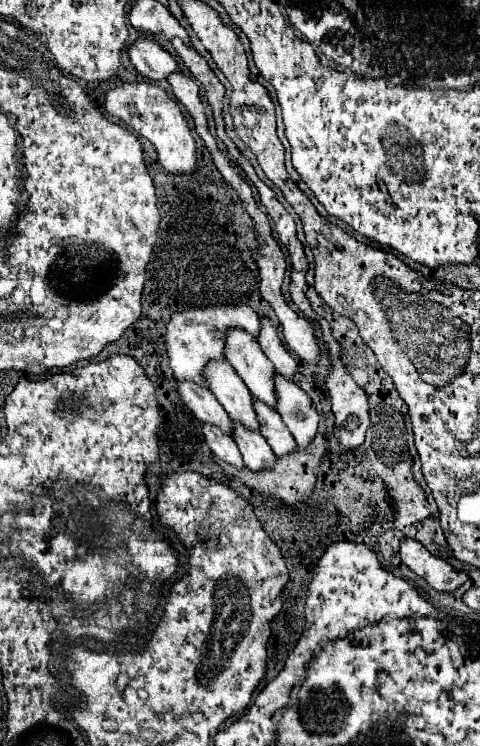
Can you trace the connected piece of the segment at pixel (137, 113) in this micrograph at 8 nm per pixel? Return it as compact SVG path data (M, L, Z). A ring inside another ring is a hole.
M147 82L117 86L107 92L105 110L109 116L127 124L135 134L153 142L157 156L159 156L159 164L169 174L193 176L199 172L197 152L195 152L197 146L195 146L195 140L193 140L191 130L187 126L187 120L185 120L181 108L177 106L177 102L173 98L169 98L161 86L147 84Z

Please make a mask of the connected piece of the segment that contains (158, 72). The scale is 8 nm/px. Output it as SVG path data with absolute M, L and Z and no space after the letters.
M139 38L129 46L127 54L135 70L153 82L167 80L171 74L181 72L177 60L165 48L161 48L155 40Z

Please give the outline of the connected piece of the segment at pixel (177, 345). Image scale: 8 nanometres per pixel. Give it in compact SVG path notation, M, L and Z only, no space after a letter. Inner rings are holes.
M207 306L173 314L173 320L167 326L167 354L175 378L179 382L193 382L201 388L209 388L203 372L209 362L225 360L225 338L231 328L241 328L257 340L261 332L261 318L249 306Z

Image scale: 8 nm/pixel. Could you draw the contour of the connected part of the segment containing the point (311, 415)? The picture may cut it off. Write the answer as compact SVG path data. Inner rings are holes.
M275 376L275 388L277 412L281 414L285 426L299 446L309 446L319 428L319 414L313 406L313 400L295 382L281 380L281 376Z

